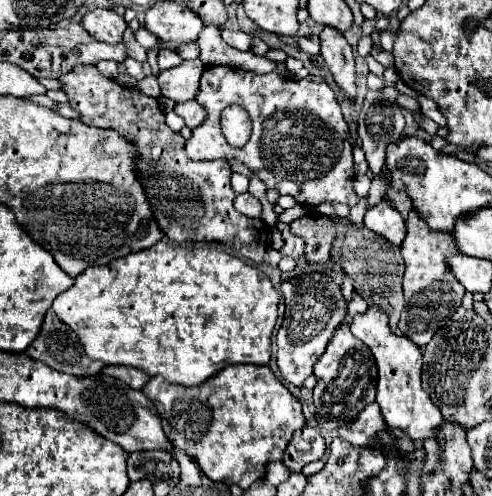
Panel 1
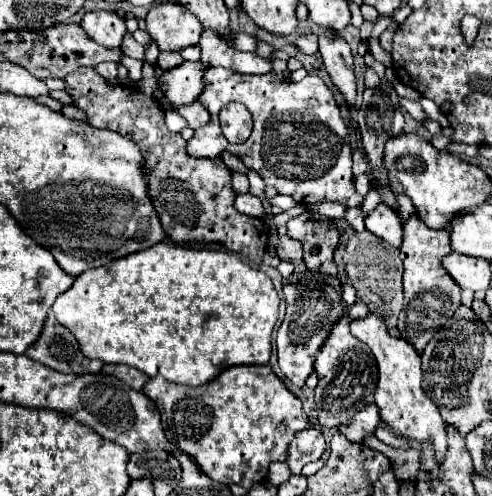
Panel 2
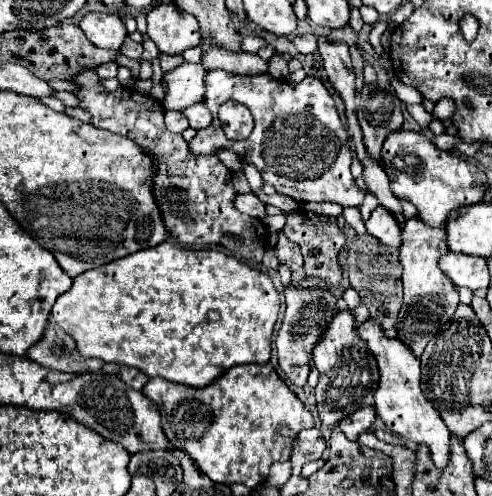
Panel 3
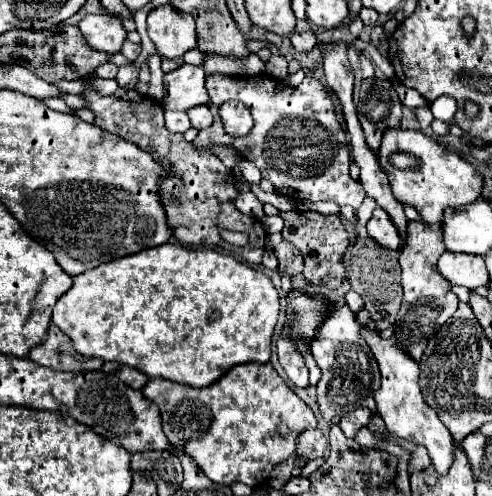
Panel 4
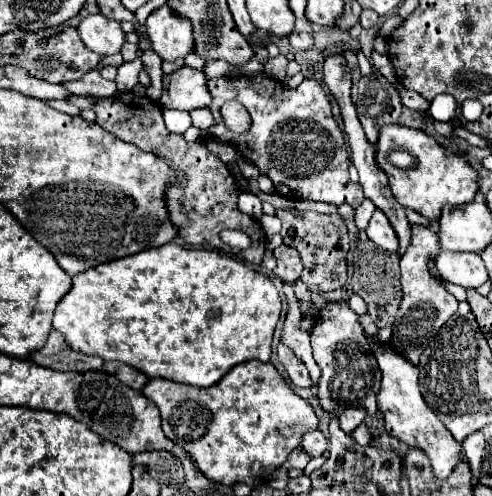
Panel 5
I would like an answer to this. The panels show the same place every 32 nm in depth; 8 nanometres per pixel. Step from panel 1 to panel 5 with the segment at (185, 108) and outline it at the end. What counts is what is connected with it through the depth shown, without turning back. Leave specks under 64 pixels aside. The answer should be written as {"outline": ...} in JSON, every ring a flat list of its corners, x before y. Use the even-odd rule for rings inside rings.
{"outline":[[196,108,196,110,190,112,190,116,192,116,192,124,194,124,194,126,198,126,198,128,202,128,202,130,212,128,214,118,212,118,212,112,210,112,208,108]]}

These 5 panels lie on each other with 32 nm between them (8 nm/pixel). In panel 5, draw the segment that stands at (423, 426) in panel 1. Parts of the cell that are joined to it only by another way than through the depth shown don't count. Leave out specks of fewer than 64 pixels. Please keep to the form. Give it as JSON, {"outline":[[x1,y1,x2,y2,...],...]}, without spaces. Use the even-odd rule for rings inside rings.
{"outline":[[370,340,370,344,374,348,376,360,382,370,382,388,378,392,378,408,384,412,386,432,412,448,424,450,426,456,430,458,434,476,440,480,448,478,452,474,452,470,456,468,456,464,462,460,462,444,452,438,448,428,444,428,444,424,440,424,434,410,424,402,420,388,418,388,418,368,414,364,410,364,406,358,396,356,396,352,392,352,390,344,376,346,372,340]]}

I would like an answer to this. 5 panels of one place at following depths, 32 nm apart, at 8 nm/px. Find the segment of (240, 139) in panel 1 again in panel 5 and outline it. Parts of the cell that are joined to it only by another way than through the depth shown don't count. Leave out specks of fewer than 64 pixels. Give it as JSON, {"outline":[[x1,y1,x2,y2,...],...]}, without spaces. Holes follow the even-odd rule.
{"outline":[[226,102,222,106,222,116,226,122,234,122,236,132,246,132,250,128,250,116,240,102]]}

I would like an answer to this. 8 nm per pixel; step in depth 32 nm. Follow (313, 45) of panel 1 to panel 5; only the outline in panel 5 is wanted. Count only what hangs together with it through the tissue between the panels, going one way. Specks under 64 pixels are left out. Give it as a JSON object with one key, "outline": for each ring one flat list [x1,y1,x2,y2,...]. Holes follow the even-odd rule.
{"outline":[[292,32,292,34,288,36,288,40,290,40,292,50,308,50,308,48,312,48,312,44,314,44,312,34,308,34,308,32]]}

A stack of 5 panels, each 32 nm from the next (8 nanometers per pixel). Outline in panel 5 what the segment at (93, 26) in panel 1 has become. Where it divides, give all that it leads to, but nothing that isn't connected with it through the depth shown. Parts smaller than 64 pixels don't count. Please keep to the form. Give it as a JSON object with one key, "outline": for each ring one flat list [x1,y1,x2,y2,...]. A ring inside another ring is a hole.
{"outline":[[100,14,86,16,78,24,78,34,88,50,98,52,102,56,118,54,124,44,124,32,122,32,120,24,116,20,100,16]]}

